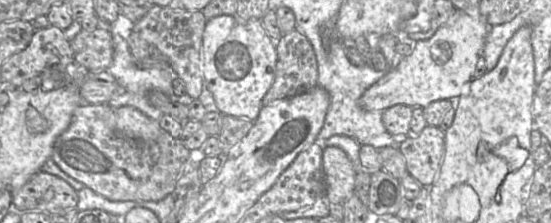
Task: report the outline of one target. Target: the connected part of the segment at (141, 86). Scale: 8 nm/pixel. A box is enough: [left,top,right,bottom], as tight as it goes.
[98,20,193,121]

